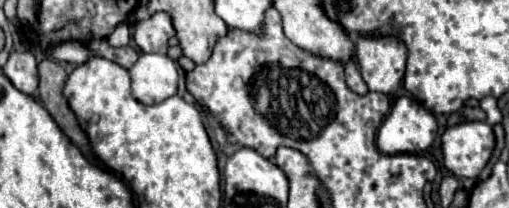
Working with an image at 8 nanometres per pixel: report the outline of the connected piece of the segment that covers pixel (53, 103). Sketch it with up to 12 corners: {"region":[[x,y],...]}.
{"region":[[42,60],[38,98],[60,130],[92,160],[88,138],[62,94],[68,74]]}

